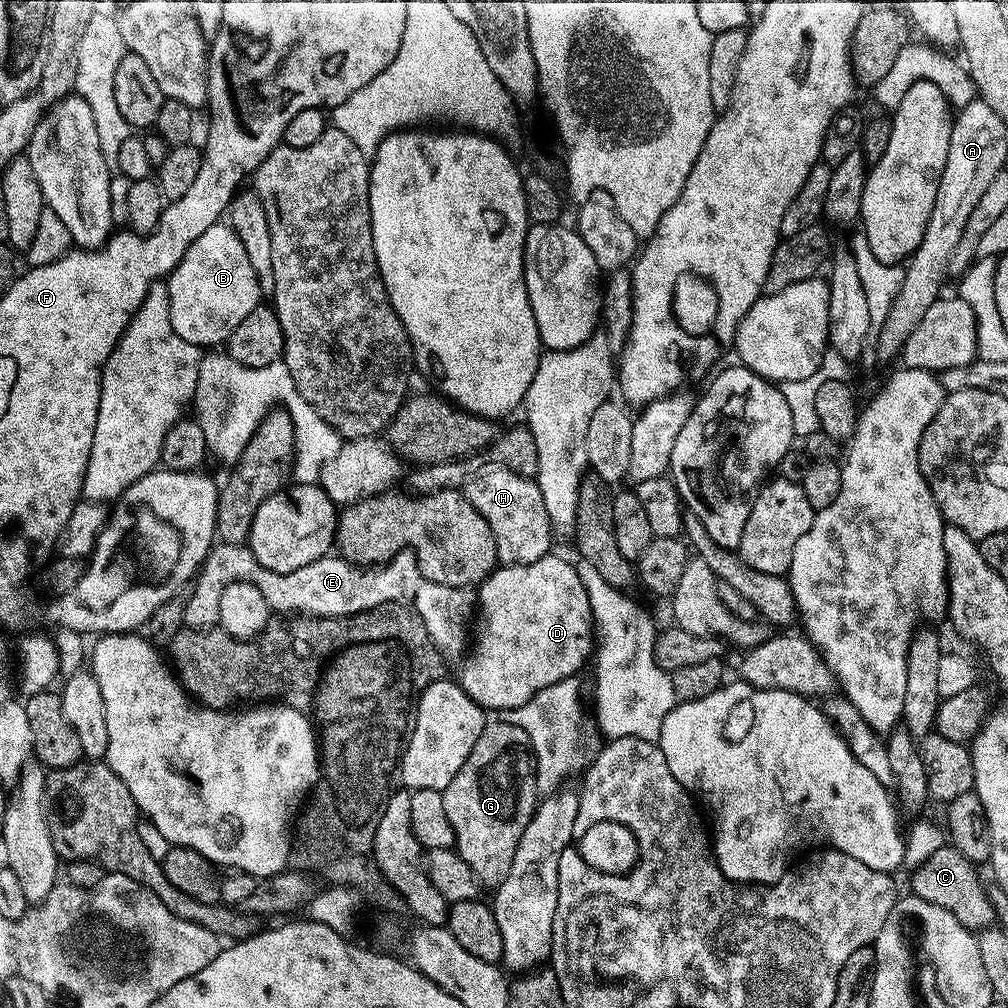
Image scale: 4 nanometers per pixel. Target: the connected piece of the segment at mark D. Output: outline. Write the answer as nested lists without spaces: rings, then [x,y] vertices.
[[[549,554],[538,558],[529,564],[504,564],[497,567],[495,572],[491,572],[487,578],[479,585],[480,602],[478,598],[478,616],[480,612],[480,625],[476,628],[476,641],[472,644],[472,653],[468,657],[465,655],[464,669],[458,675],[458,683],[461,688],[466,690],[466,694],[475,704],[480,705],[485,710],[496,710],[518,708],[526,702],[530,702],[532,696],[544,687],[550,687],[562,682],[568,677],[575,677],[579,668],[584,664],[584,658],[588,654],[588,638],[590,642],[590,615],[587,600],[587,592],[580,581],[578,571],[575,567],[568,565],[560,556]]]

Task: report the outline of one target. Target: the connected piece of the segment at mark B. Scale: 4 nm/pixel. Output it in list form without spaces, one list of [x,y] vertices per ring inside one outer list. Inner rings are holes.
[[[227,223],[210,226],[186,250],[178,266],[166,278],[170,298],[170,326],[186,342],[208,350],[211,344],[223,345],[228,335],[262,302],[260,279],[250,266],[250,254]]]

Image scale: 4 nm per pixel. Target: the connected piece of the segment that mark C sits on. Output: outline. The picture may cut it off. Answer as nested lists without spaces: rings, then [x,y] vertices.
[[[945,846],[934,850],[930,858],[926,858],[917,868],[911,869],[910,892],[911,895],[950,911],[966,928],[971,930],[991,928],[997,923],[998,913],[989,889],[984,889],[984,884],[976,872],[979,872],[977,865],[970,863],[957,848]]]

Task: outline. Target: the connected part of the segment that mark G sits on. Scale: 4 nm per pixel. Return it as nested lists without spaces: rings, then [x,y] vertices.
[[[501,718],[489,719],[485,723],[482,734],[478,734],[478,742],[474,742],[474,750],[470,750],[470,758],[462,762],[462,770],[454,774],[450,786],[443,788],[442,793],[446,817],[449,818],[455,836],[454,851],[464,859],[466,866],[470,866],[470,870],[481,885],[501,884],[506,874],[510,874],[510,866],[514,862],[518,842],[530,818],[536,813],[538,803],[536,765],[526,731],[522,726],[511,725]]]

